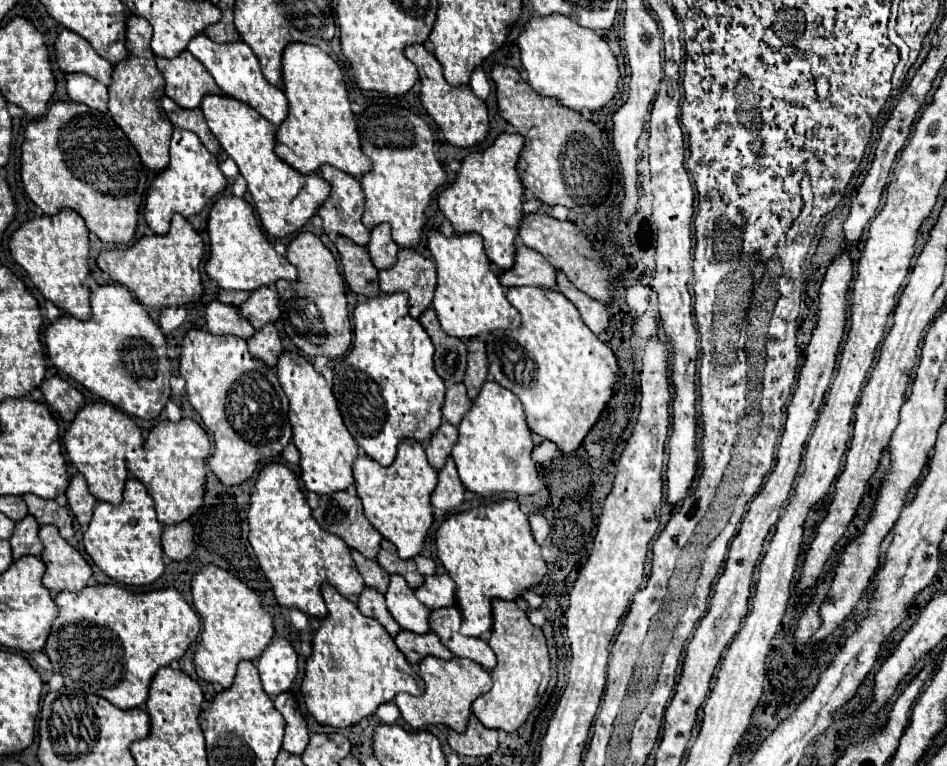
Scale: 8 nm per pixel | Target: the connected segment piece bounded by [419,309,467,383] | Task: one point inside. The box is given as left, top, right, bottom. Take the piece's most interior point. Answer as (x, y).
(451, 356)

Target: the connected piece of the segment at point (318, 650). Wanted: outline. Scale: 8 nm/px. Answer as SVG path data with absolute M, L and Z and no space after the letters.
M323 585L323 599L329 615L321 619L313 639L313 653L307 659L301 691L305 705L317 723L329 727L353 727L363 717L377 711L379 705L395 699L397 693L423 695L423 679L407 663L385 627L363 617L357 605L339 595L331 585Z

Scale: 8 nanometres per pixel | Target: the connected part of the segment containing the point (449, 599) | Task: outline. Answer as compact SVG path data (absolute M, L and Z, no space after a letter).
M429 575L425 577L423 587L415 591L417 599L431 611L441 607L453 607L455 601L455 583L449 575Z

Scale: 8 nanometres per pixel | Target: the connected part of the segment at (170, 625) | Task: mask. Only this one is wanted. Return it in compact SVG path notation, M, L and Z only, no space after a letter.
M97 585L81 591L61 591L55 597L55 603L59 607L59 615L45 645L45 653L49 655L55 673L63 675L67 687L99 695L119 709L135 709L145 705L149 685L157 669L181 659L201 631L199 615L173 587L133 593L119 585Z

